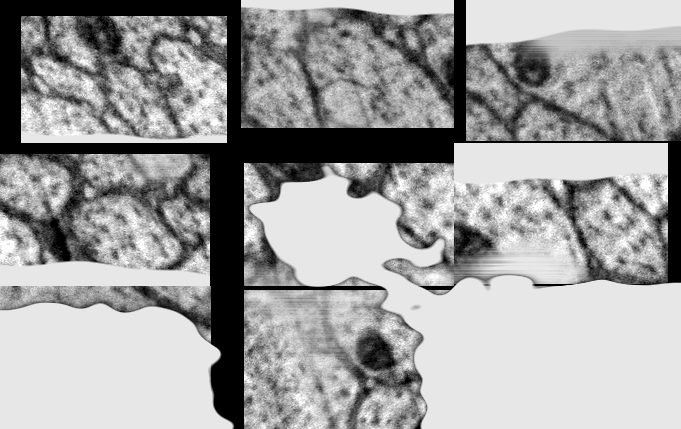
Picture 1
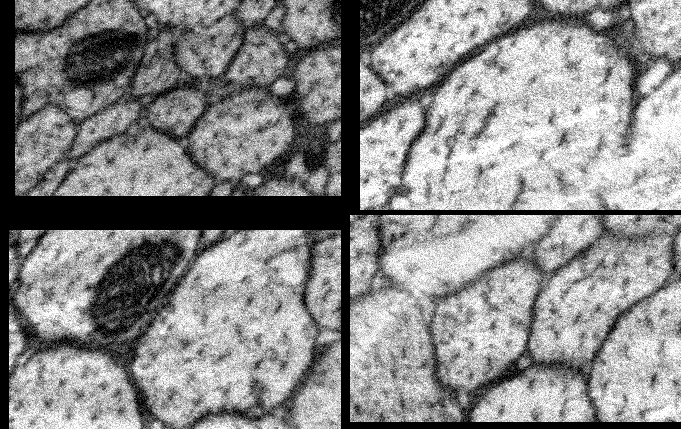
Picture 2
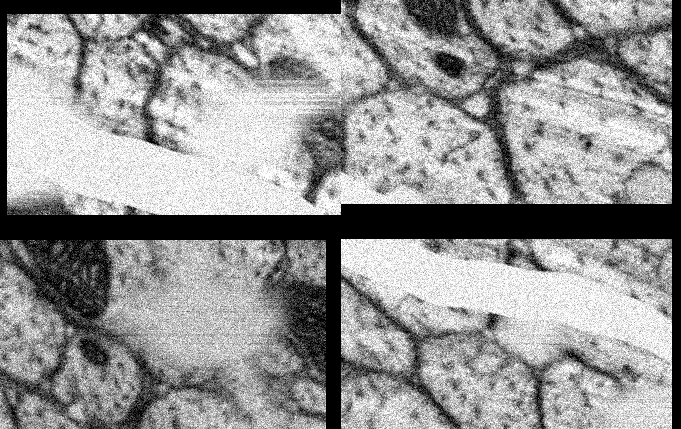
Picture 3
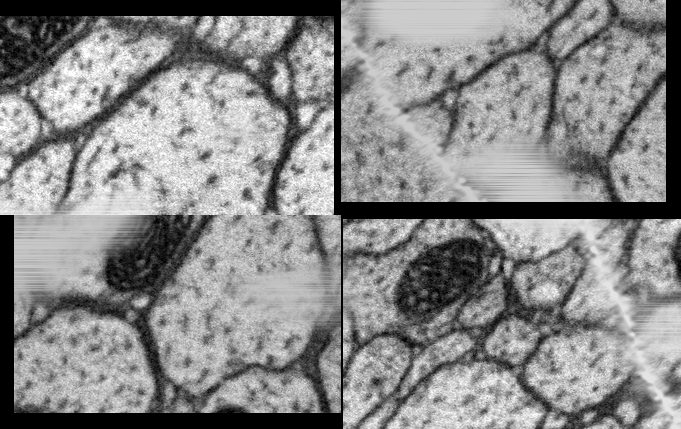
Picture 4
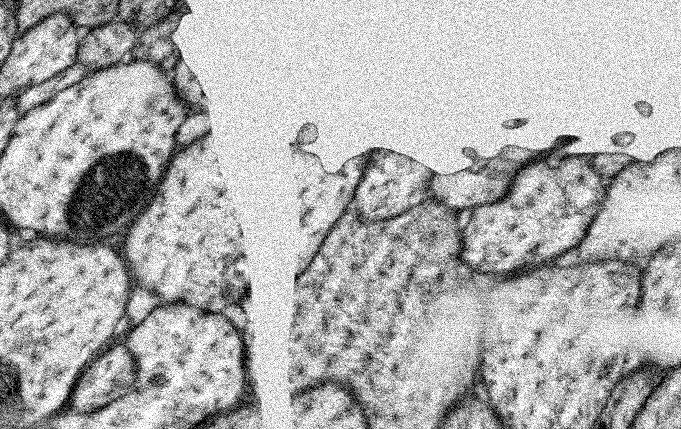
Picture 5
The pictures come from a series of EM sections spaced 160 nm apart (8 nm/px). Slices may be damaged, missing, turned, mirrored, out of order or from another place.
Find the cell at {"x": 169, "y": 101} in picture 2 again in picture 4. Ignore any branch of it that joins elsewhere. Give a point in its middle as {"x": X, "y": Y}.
{"x": 511, "y": 340}

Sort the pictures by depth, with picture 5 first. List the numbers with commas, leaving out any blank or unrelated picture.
5, 1, 2, 4, 3

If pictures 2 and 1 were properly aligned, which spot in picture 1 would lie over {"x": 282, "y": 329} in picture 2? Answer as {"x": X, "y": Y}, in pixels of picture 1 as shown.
{"x": 363, "y": 325}

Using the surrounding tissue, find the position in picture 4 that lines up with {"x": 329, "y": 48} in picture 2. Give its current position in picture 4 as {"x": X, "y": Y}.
{"x": 0, "y": 75}

